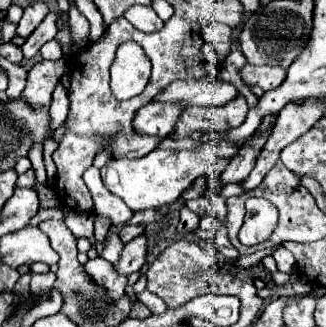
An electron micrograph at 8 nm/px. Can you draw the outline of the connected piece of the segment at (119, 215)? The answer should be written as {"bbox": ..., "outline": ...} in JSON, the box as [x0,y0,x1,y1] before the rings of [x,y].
{"bbox":[83,166,133,224],"outline":[[[95,166],[87,168],[83,174],[83,180],[93,196],[95,202],[95,216],[107,216],[111,220],[111,224],[125,224],[127,220],[131,220],[133,210],[117,196],[113,196],[101,182],[99,178],[99,170]]]}

